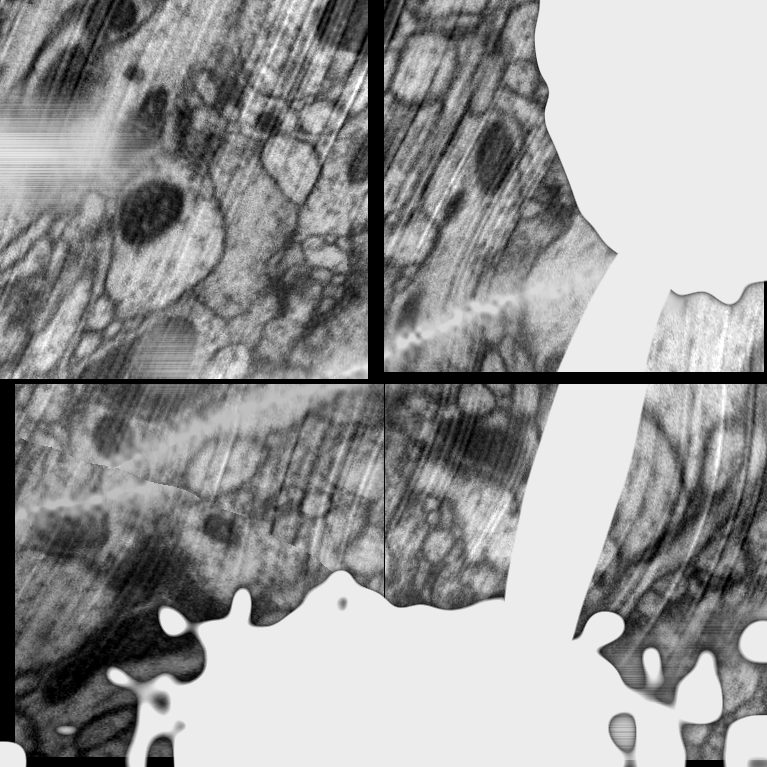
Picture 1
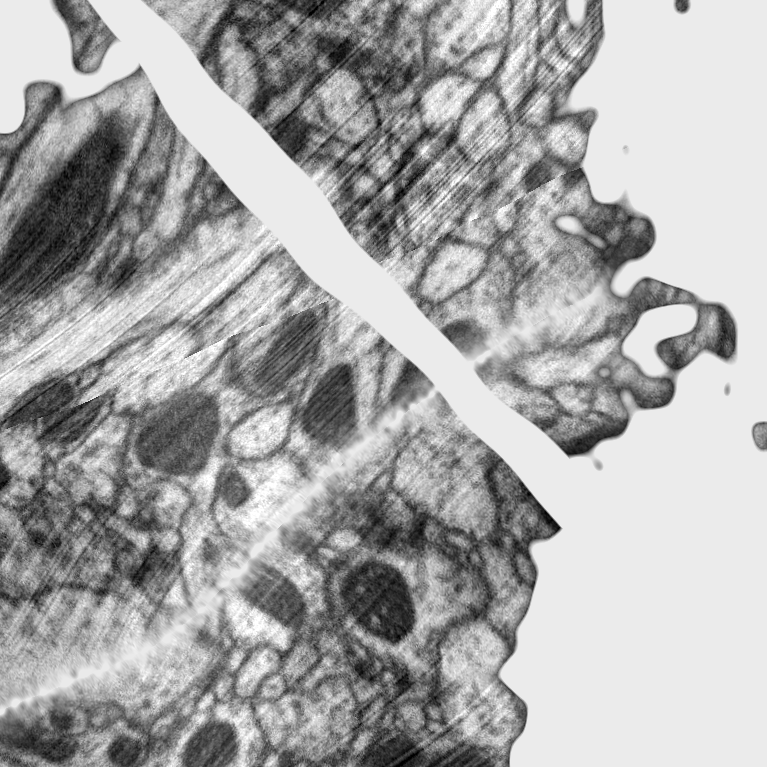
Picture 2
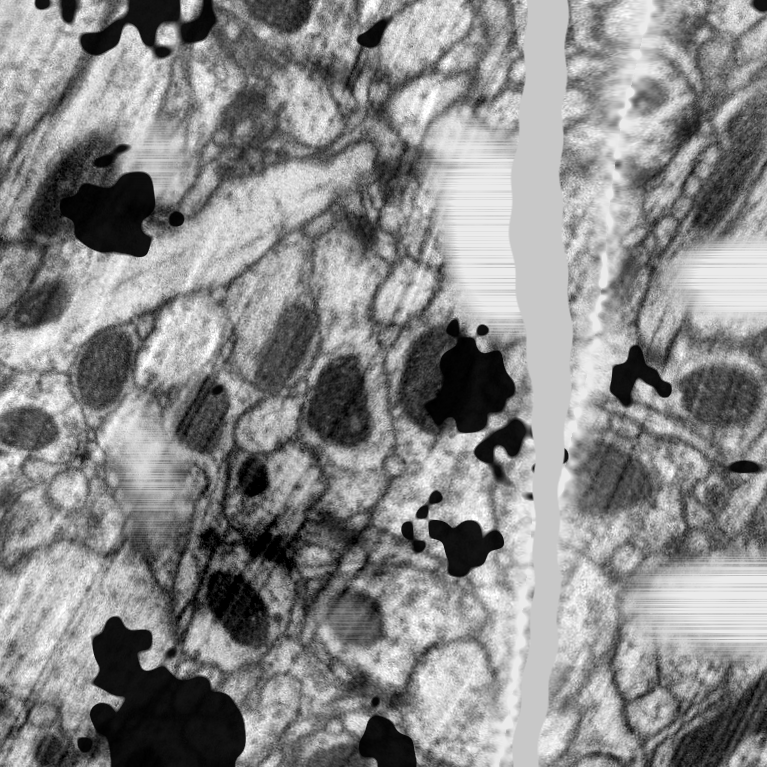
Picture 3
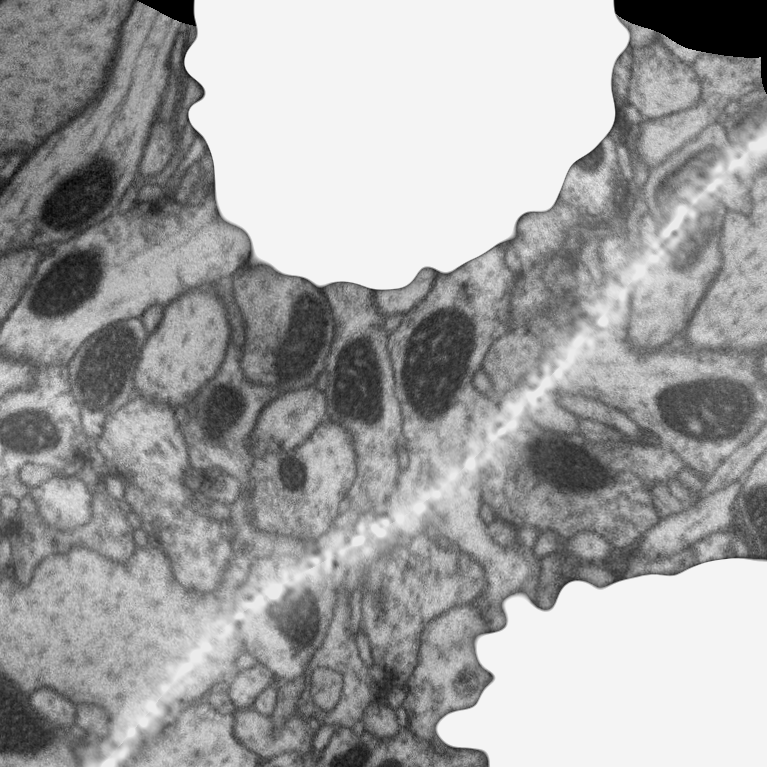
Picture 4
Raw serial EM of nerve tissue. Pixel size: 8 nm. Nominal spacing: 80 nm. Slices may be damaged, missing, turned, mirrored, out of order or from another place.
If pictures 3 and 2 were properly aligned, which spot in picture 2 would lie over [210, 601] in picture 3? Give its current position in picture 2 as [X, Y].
[248, 593]

